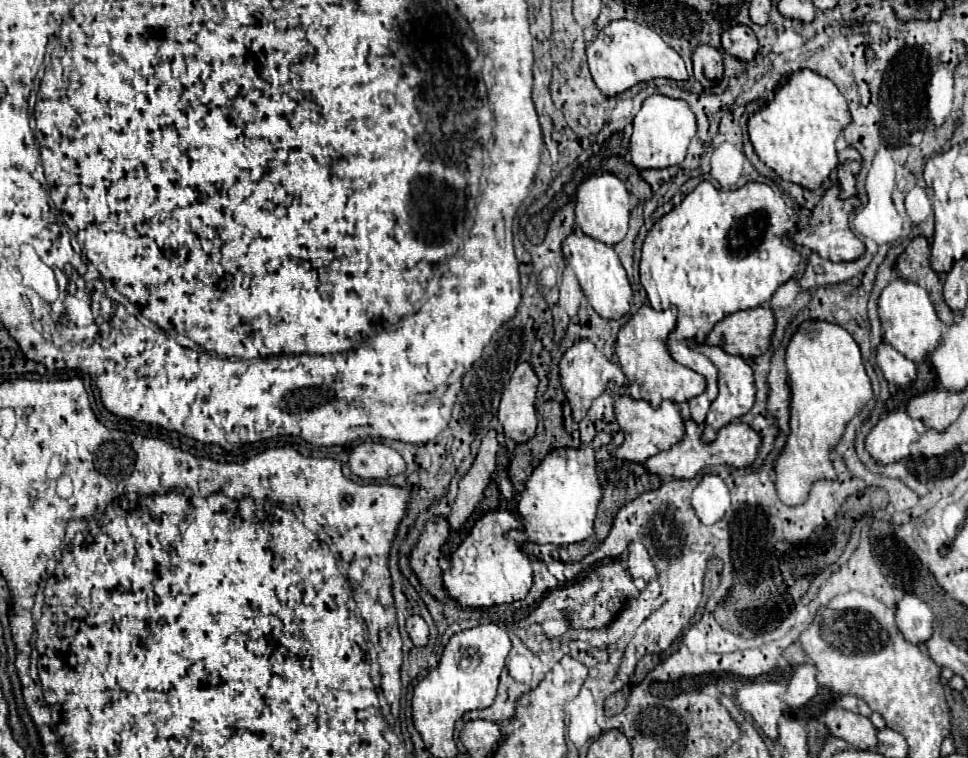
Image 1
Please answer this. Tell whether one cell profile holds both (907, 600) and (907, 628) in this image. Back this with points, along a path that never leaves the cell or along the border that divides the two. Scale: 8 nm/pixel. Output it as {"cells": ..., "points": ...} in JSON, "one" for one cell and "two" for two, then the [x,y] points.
{"cells":"one","points":[[907,614]]}

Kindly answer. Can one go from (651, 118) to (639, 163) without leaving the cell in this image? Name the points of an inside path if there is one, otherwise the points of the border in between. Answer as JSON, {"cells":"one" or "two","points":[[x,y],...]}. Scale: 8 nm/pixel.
{"cells":"one","points":[[645,149]]}

